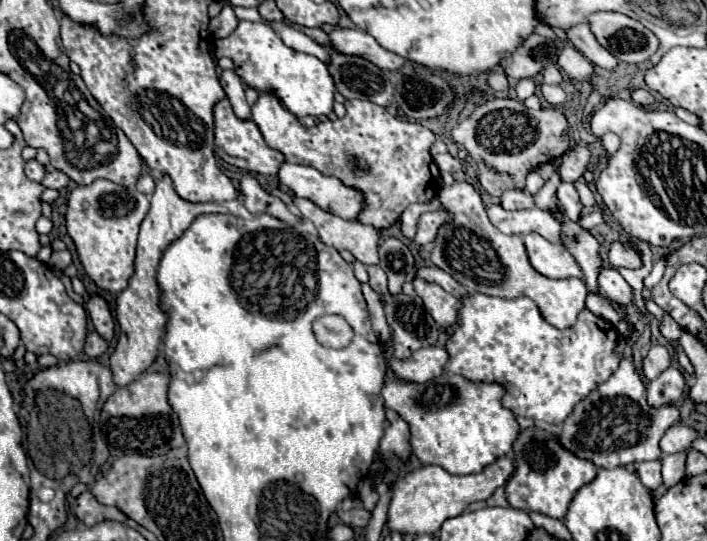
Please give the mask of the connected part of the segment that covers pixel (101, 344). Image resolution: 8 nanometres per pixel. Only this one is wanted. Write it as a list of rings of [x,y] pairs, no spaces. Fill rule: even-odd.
[[[91,331],[91,333],[87,335],[87,341],[85,341],[85,353],[87,353],[89,357],[97,359],[97,357],[101,357],[105,351],[107,351],[107,343],[105,343],[95,331]]]

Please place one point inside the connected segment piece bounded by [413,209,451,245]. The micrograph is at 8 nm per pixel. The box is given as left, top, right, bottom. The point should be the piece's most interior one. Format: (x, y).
(428, 224)

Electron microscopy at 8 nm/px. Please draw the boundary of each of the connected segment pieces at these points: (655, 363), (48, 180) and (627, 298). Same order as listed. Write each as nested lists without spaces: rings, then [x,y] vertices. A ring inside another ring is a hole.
[[[653,345],[647,353],[647,357],[643,359],[643,375],[645,375],[645,379],[651,381],[651,379],[659,377],[669,365],[671,365],[669,349],[663,345]]]
[[[57,169],[49,171],[41,181],[41,185],[49,187],[49,189],[63,189],[63,187],[67,187],[67,183],[69,183],[69,177],[65,173],[59,173]]]
[[[601,267],[597,283],[599,283],[599,291],[603,295],[607,295],[611,301],[615,301],[621,309],[627,309],[627,305],[633,301],[633,289],[621,277],[621,273],[617,269]]]

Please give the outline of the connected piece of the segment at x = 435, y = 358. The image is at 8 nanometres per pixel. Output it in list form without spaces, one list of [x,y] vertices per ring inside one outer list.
[[[425,347],[415,351],[409,359],[387,359],[389,369],[407,383],[423,383],[439,377],[447,363],[447,351],[443,347]]]

